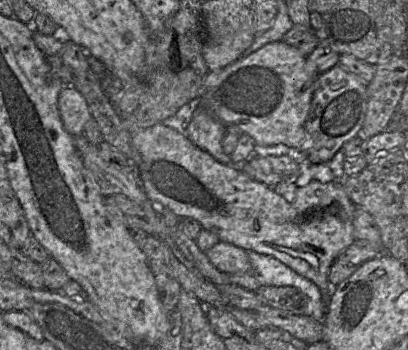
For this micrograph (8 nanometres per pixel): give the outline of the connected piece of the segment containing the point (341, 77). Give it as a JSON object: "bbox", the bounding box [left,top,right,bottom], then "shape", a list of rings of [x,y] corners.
{"bbox":[301,64,367,164],"shape":[[[339,64],[321,73],[314,83],[309,115],[305,122],[308,149],[301,151],[314,164],[328,163],[344,143],[361,135],[367,111],[367,83]]]}

